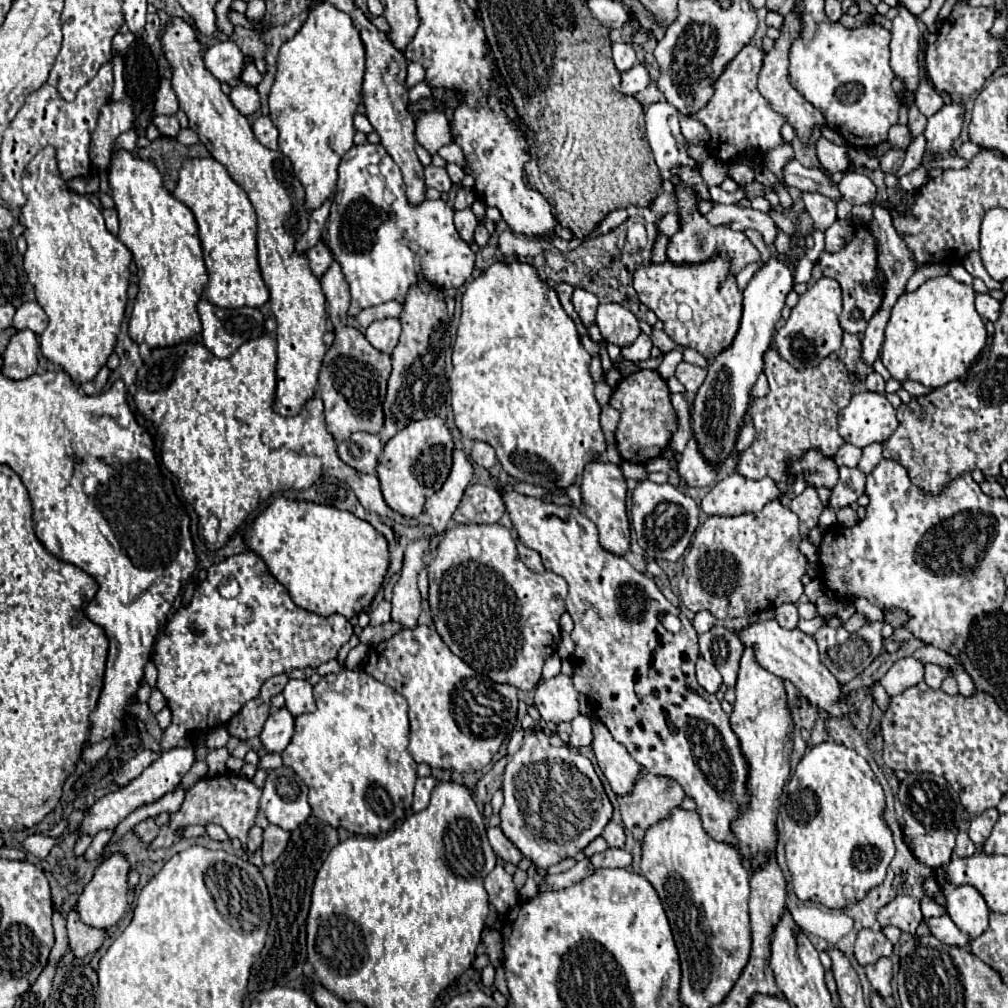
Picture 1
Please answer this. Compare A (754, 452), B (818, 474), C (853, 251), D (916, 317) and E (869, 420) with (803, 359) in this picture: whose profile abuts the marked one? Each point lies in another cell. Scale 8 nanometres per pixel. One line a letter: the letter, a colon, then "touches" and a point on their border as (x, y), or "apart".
A: touches (797, 368)
B: apart
C: touches (841, 297)
D: apart
E: apart

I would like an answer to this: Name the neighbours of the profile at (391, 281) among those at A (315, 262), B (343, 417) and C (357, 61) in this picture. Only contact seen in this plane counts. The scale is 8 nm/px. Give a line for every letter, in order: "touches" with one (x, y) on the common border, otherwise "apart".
A: touches (328, 248)
B: touches (346, 282)
C: touches (337, 171)

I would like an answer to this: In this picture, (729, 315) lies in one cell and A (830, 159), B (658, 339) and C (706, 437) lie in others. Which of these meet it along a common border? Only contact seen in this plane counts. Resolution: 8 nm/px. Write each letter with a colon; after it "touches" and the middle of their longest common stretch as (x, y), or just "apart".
A: apart
B: touches (670, 338)
C: touches (736, 331)

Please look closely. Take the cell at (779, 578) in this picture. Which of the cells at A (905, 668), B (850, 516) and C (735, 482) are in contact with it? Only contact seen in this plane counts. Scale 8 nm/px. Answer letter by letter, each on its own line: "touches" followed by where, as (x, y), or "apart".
A: apart
B: apart
C: touches (746, 512)

